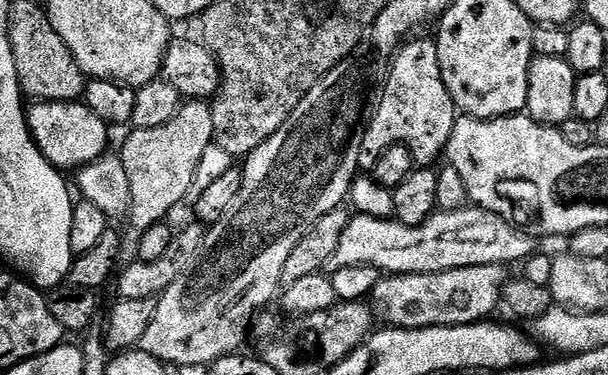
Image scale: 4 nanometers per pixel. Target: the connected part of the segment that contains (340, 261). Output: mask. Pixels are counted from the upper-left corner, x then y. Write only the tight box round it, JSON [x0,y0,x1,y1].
[327,208,533,275]

